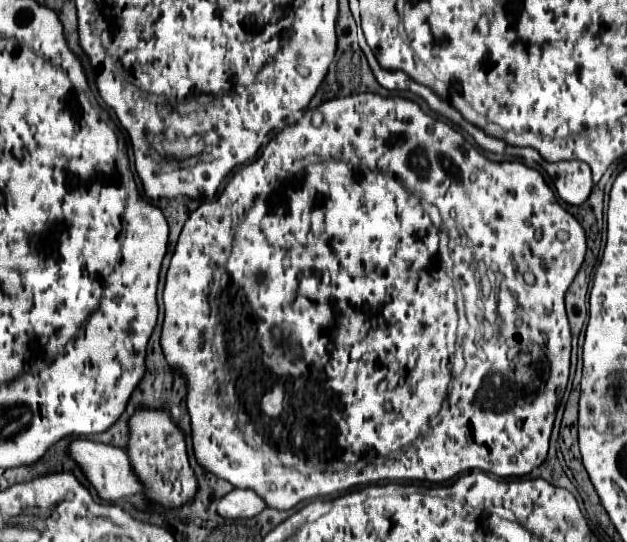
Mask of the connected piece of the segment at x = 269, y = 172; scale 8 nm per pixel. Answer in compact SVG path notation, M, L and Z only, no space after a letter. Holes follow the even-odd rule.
M352 94L352 96L344 96L344 98L334 98L334 100L328 100L328 102L324 102L324 104L322 104L322 106L320 106L320 108L318 108L318 110L320 110L320 114L322 114L322 116L324 116L324 122L322 122L322 126L320 126L320 128L316 128L316 126L312 126L312 124L310 124L310 110L308 110L308 112L304 112L304 116L302 116L302 118L300 118L300 120L298 120L298 122L296 122L296 124L294 124L294 126L288 126L288 128L284 128L284 130L282 130L282 132L280 132L280 134L276 134L276 136L274 136L274 138L272 138L272 140L270 140L270 142L268 142L268 144L266 144L266 148L264 148L264 152L262 152L262 156L260 156L260 158L258 158L258 160L256 160L256 162L252 162L252 164L248 164L248 166L244 166L244 168L242 168L242 170L240 170L240 172L238 172L238 174L236 174L236 176L232 176L232 180L230 180L230 184L228 184L228 186L226 186L226 188L224 188L224 192L222 192L222 194L220 194L220 198L214 198L214 200L206 200L206 202L202 202L202 204L200 204L200 206L198 206L198 208L196 208L196 210L194 210L194 212L192 212L192 214L190 214L190 218L188 218L188 222L186 222L186 224L184 224L184 230L182 230L182 234L180 234L180 238L178 238L178 244L176 244L176 250L174 250L174 256L172 256L172 262L170 262L170 268L168 268L168 274L166 274L166 288L164 288L164 306L166 306L166 316L164 316L164 328L162 328L162 350L164 350L164 356L166 356L166 360L168 360L168 364L170 364L170 366L174 366L174 368L182 368L182 370L184 370L184 372L186 372L186 376L188 376L188 396L186 396L186 404L188 404L188 412L190 412L190 418L192 418L192 442L194 442L194 452L196 452L196 458L198 458L198 462L200 462L200 464L202 464L202 466L204 466L204 468L206 468L206 470L210 470L210 472L214 472L214 474L216 474L216 476L220 476L220 478L224 478L224 480L228 480L228 482L230 482L230 484L232 484L232 486L236 486L236 488L234 488L234 490L232 490L232 492L230 492L230 494L226 494L226 496L224 496L224 498L222 498L222 500L220 500L220 504L218 504L218 514L220 514L220 516L224 516L224 518L252 518L252 516L256 516L256 514L260 514L260 512L262 512L262 510L264 510L264 508L266 508L266 504L268 504L268 506L270 506L270 508L276 508L276 510L290 510L290 508L294 508L294 506L296 506L296 504L298 504L298 502L302 502L302 501L305 501L305 500L314 500L314 499L317 499L317 498L320 498L320 497L325 497L325 496L330 496L330 495L333 495L333 494L336 494L336 493L337 493L337 492L339 492L339 494L341 494L341 493L342 493L342 491L343 491L343 493L345 493L345 492L347 492L347 491L349 491L349 490L350 490L350 488L353 488L353 487L355 487L355 486L357 486L357 485L359 485L359 484L374 484L374 482L380 482L380 480L386 480L386 478L388 478L388 480L420 480L420 482L444 482L444 480L450 480L450 478L454 478L454 476L458 476L458 474L462 474L462 472L470 472L470 470L482 470L482 472L486 472L486 474L496 474L496 476L500 476L500 478L510 478L510 476L526 476L526 474L530 474L530 472L532 472L532 470L534 470L534 468L538 468L538 466L540 466L540 464L542 464L542 462L544 462L544 460L546 460L546 454L548 454L548 440L550 440L550 432L552 432L552 426L554 426L554 416L556 416L556 408L558 408L558 402L560 402L560 396L562 396L562 392L564 392L564 388L566 388L566 382L568 382L568 370L570 370L570 350L572 350L572 346L570 346L570 342L572 342L572 338L570 338L570 326L568 326L568 318L566 318L566 310L564 310L564 294L566 294L566 290L568 290L568 286L570 286L570 284L572 284L572 280L574 280L574 276L576 276L576 272L578 272L578 270L580 270L580 266L582 266L582 262L584 262L584 256L586 256L586 236L584 236L584 230L582 230L582 226L580 226L580 224L578 224L578 220L576 220L576 218L574 218L574 216L572 216L572 214L568 214L568 212L566 212L566 210L564 210L564 208L562 208L562 206L560 206L560 204L558 204L558 200L556 200L556 196L554 196L554 192L552 192L552 190L550 190L550 186L548 186L548 184L547 184L547 182L544 182L544 178L542 178L542 174L540 174L540 172L538 172L538 170L534 170L534 168L528 168L528 166L524 166L524 164L522 164L522 162L518 162L518 164L516 164L516 162L514 162L514 164L508 164L508 162L502 162L502 164L496 164L496 162L492 162L492 160L488 160L488 158L486 158L486 156L482 156L482 154L480 154L480 152L478 152L478 150L476 150L476 148L474 148L474 146L472 146L472 144L470 144L470 142L466 142L466 140L464 140L464 136L462 136L462 134L460 134L460 132L456 132L456 130L454 130L454 128L452 128L452 126L448 126L448 124L446 124L446 122L440 122L440 120L436 120L436 118L432 118L432 116L428 116L428 114L424 114L424 112L422 112L422 110L420 110L420 106L418 106L418 104L416 104L416 102L412 102L412 100L406 100L406 98L382 98L382 96L378 96L378 94ZM420 202L426 202L426 204L434 204L434 206L436 206L436 208L438 208L438 210L440 210L440 216L442 216L442 228L444 228L444 230L446 230L446 232L448 232L448 236L450 236L450 252L452 252L452 260L454 260L454 280L456 280L456 282L460 282L460 286L462 286L462 288L472 288L472 290L476 290L476 292L472 292L472 294L470 294L470 292L468 292L468 294L466 294L466 316L468 316L468 321L467 321L467 319L466 319L466 316L465 316L465 302L464 302L464 298L463 298L463 295L462 295L462 293L461 293L461 291L460 291L460 290L459 290L459 289L458 289L458 292L457 292L457 303L456 303L456 294L454 294L454 286L452 286L452 284L450 284L450 280L448 280L448 276L446 276L446 274L444 274L444 270L442 270L442 266L440 266L440 262L441 262L441 264L443 264L443 265L444 265L444 266L445 266L445 269L446 269L446 273L447 273L447 275L452 275L452 265L451 265L451 263L452 263L452 262L451 262L451 260L446 260L446 261L445 261L445 260L444 260L444 259L445 259L445 258L444 258L444 236L441 236L441 235L442 235L442 234L443 234L443 233L444 233L444 232L441 232L441 233L440 233L440 246L439 246L439 251L438 251L438 228L434 228L434 226L432 226L432 224L430 224L430 220L428 220L428 214L426 214L426 212L422 212L422 204L420 204ZM538 230L542 230L542 238L540 238L540 240L536 240L536 232L538 232ZM560 232L566 232L566 238L564 238L564 240L562 240L562 238L560 238ZM492 252L502 252L502 256L500 256L500 274L502 274L502 276L504 276L504 282L506 282L506 286L508 286L508 290L510 290L510 292L512 292L512 296L514 296L514 298L516 298L516 310L514 310L514 314L510 314L510 330L506 330L506 332L502 332L502 334L500 334L500 336L496 336L496 338L494 338L494 340L492 340L492 338L490 338L490 340L484 340L484 338L482 338L482 332L500 332L500 318L498 318L498 304L496 304L496 276L500 276L500 274L498 274L498 270L496 270L496 268L494 268L494 266L498 266L498 262L496 262L496 258L494 258L494 256L490 256L490 254L492 254ZM216 266L228 266L228 274L230 274L230 284L228 284L228 286L226 286L226 288L224 288L224 290L220 290L220 292L218 292L218 294L212 294L212 280L214 280L214 268L216 268ZM524 272L532 272L532 274L534 274L534 278L536 278L536 282L534 282L534 284L526 284L526 282L524 282L524 278L522 278L522 274L524 274ZM210 294L212 294L212 314L208 314L208 312L210 312L210 308L208 308L208 296L210 296ZM456 307L457 307L457 311L458 311L458 314L459 314L459 318L461 318L461 320L460 320L460 322L461 322L461 323L463 323L463 325L462 325L462 326L464 326L464 324L465 324L465 323L466 323L466 324L467 324L467 323L468 323L468 322L470 322L470 330L468 330L468 332L466 332L466 336L464 336L464 360L466 360L466 366L464 366L464 370L462 370L462 374L460 374L460 376L456 376L456 380L454 380L454 382L452 382L452 386L450 386L450 392L448 392L448 384L450 384L450 380L452 380L452 378L450 378L450 366L448 366L448 364L450 364L450 358L452 358L452 352L454 352L454 342L456 342L456 324L458 324L458 314L456 314ZM476 324L480 324L480 346L478 346L478 348L476 348ZM526 344L538 344L538 348L528 348L528 350L522 350L522 346L526 346ZM432 418L436 418L436 424L434 424L434 426L432 426L432 430L428 430L428 428L430 428L430 420L432 420Z

